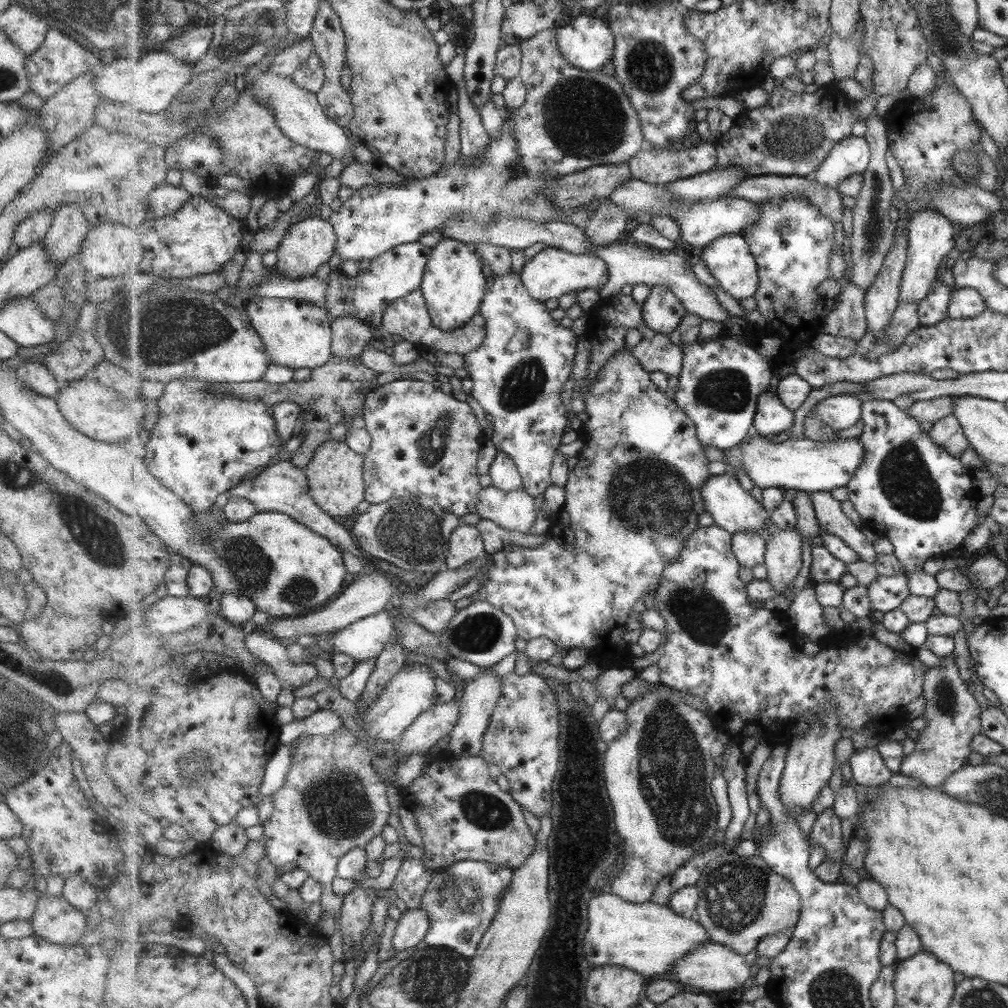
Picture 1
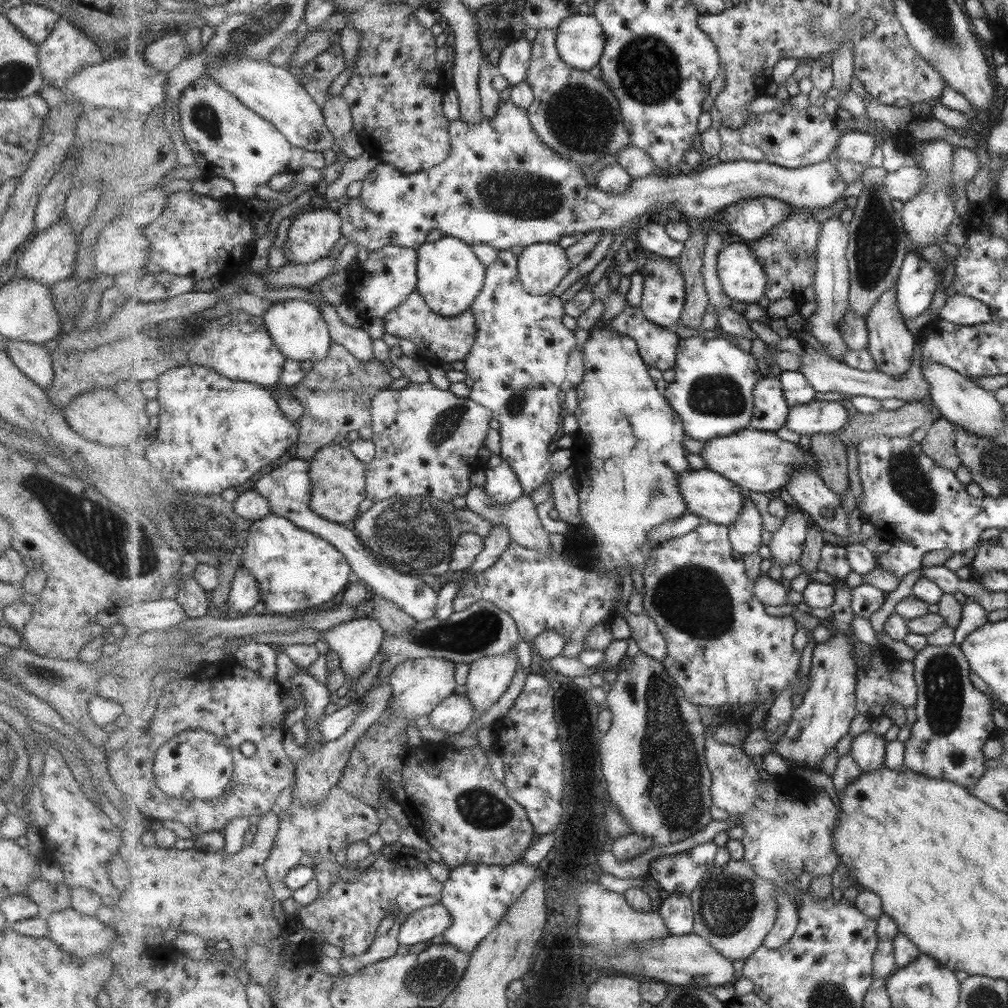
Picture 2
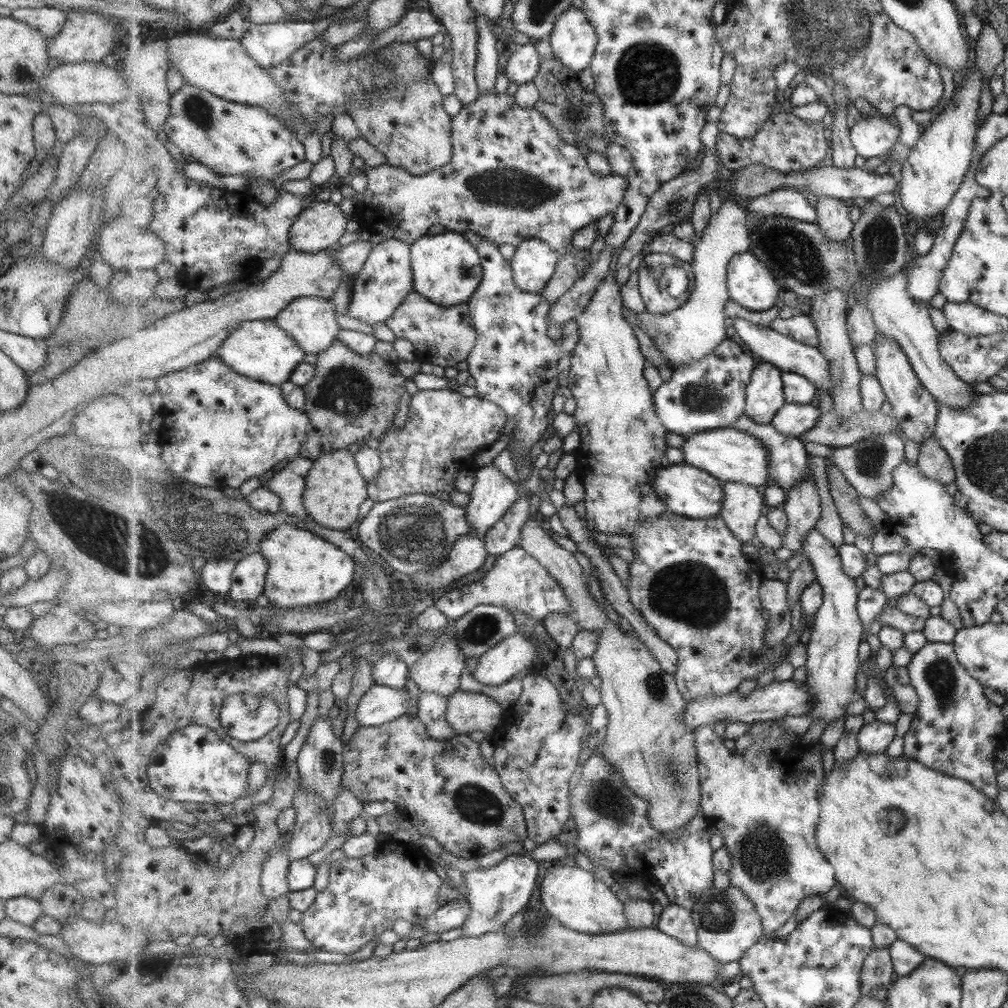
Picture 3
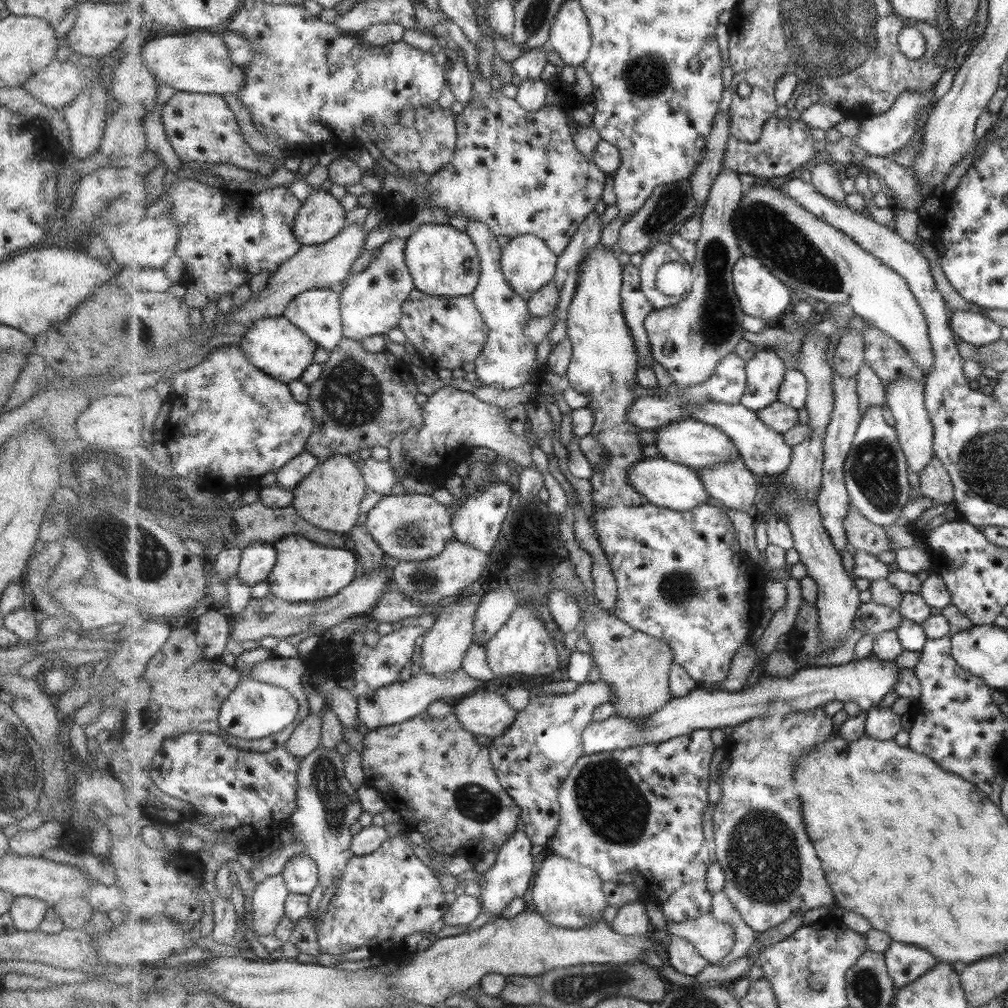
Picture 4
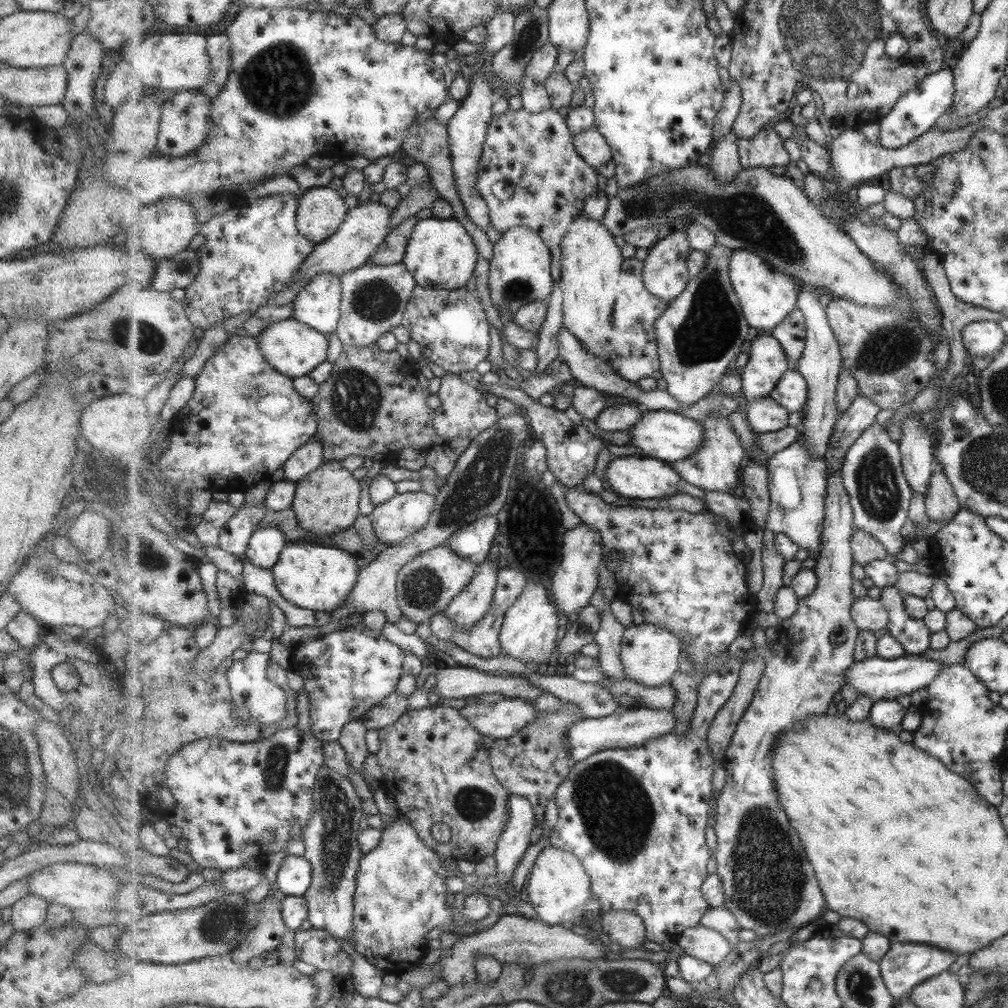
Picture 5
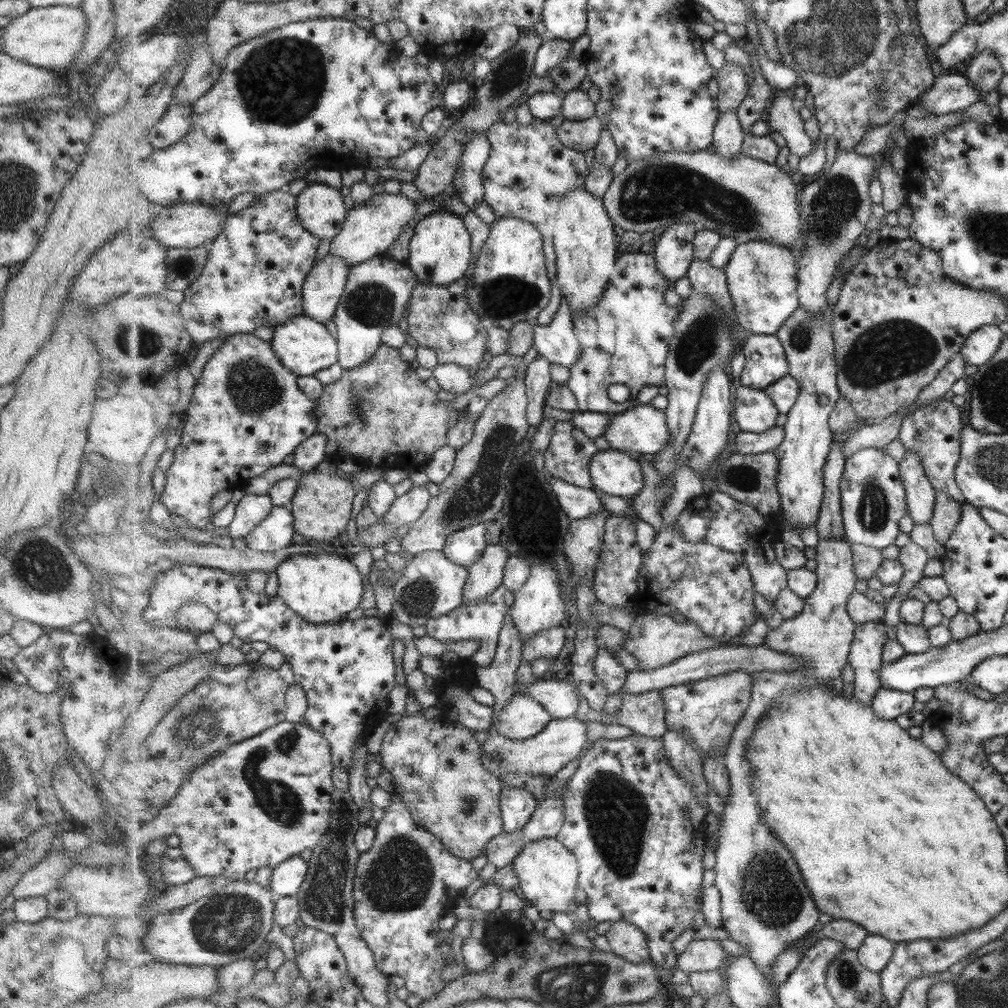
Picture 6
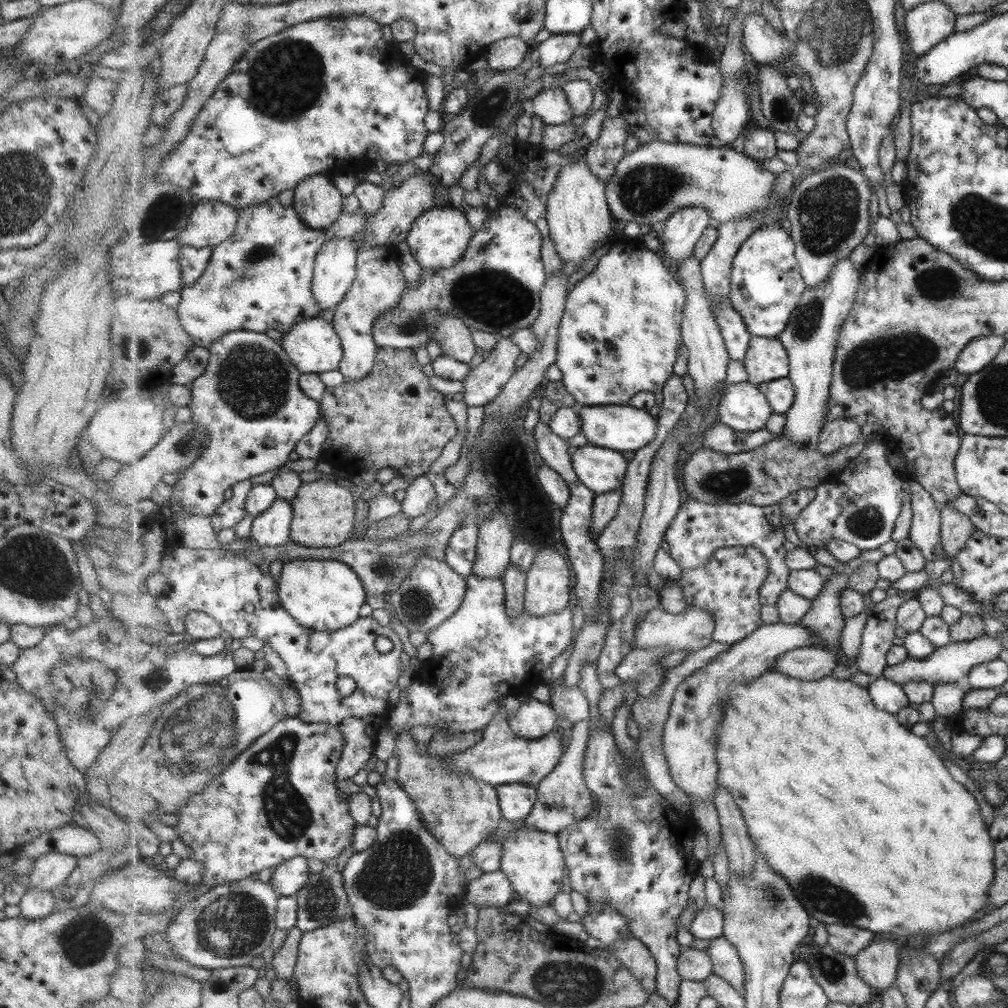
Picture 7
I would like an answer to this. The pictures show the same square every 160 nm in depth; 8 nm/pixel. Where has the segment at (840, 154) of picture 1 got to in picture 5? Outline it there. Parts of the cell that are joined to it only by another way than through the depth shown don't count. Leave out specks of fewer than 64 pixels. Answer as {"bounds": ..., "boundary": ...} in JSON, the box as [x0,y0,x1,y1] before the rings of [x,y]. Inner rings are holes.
{"bounds":[879,69,953,150],"boundary":[[[942,69],[926,78],[916,90],[901,97],[896,108],[879,124],[881,125],[880,144],[885,148],[895,150],[903,148],[933,129],[936,119],[953,104],[953,77],[952,72]]]}

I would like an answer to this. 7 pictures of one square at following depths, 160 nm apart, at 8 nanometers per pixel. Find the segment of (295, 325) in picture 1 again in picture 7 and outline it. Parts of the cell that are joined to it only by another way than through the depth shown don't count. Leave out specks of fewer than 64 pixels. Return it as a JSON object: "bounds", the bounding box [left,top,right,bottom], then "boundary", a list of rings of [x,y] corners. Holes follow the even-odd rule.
{"bounds":[313,238,359,310],"boundary":[[[352,238],[329,239],[316,258],[313,292],[322,310],[335,310],[357,278],[359,244]]]}

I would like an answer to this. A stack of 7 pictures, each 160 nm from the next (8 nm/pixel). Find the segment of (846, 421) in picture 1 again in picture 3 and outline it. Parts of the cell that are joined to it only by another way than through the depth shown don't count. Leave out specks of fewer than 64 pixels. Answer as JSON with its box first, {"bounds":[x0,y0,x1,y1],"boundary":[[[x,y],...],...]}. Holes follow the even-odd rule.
{"bounds":[772,403,821,437],"boundary":[[[785,403],[773,417],[772,423],[781,434],[800,437],[817,424],[821,410],[809,404]]]}

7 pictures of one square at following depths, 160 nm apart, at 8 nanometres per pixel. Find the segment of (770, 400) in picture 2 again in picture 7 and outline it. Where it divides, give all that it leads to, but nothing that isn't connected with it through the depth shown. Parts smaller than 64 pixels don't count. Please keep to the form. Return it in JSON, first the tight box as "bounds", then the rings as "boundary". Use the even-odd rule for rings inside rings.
{"bounds":[744,336,790,385],"boundary":[[[753,336],[744,363],[749,382],[756,385],[790,375],[788,349],[778,337]]]}

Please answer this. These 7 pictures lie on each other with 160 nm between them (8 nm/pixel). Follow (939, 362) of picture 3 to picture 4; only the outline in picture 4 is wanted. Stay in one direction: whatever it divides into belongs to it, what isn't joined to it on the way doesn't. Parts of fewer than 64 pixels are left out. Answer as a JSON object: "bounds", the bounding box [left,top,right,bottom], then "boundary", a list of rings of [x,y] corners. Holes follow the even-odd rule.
{"bounds":[734,182,933,380],"boundary":[[[765,182],[762,186],[752,186],[746,191],[734,216],[734,229],[740,240],[742,252],[763,261],[794,291],[801,290],[826,304],[841,304],[841,302],[849,304],[855,317],[860,317],[888,332],[924,368],[927,380],[930,368],[933,366],[933,345],[929,336],[929,324],[925,320],[925,312],[904,276],[873,256],[873,253],[867,252],[857,244],[856,240],[853,240],[853,237],[847,236],[841,232],[841,229],[835,228],[826,220],[821,220],[817,215],[809,212],[809,209],[788,192],[781,190],[781,187],[775,188]]]}

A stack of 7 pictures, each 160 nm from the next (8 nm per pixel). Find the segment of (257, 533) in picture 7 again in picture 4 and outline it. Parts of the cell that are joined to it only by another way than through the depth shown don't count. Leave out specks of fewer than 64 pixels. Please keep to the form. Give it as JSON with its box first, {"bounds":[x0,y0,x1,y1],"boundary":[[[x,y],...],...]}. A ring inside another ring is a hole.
{"bounds":[237,544,278,588],"boundary":[[[251,544],[242,555],[237,576],[247,584],[249,588],[257,586],[257,582],[265,582],[269,579],[272,570],[277,565],[278,554],[273,544]]]}

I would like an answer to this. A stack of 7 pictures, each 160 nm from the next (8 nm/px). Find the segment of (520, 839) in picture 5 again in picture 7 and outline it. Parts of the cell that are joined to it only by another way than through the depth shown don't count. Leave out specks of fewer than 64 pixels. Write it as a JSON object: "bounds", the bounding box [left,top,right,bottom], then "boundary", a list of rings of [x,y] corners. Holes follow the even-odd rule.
{"bounds":[496,784,538,823],"boundary":[[[504,784],[496,787],[502,816],[509,823],[523,822],[538,802],[538,790],[524,784]]]}

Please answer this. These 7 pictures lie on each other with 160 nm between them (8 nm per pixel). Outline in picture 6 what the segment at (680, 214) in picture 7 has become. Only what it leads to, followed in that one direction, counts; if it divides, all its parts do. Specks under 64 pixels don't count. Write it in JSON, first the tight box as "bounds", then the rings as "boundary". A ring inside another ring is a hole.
{"bounds":[654,222,697,282],"boundary":[[[676,222],[655,242],[654,255],[661,272],[672,282],[687,276],[696,247],[697,228],[693,222]]]}

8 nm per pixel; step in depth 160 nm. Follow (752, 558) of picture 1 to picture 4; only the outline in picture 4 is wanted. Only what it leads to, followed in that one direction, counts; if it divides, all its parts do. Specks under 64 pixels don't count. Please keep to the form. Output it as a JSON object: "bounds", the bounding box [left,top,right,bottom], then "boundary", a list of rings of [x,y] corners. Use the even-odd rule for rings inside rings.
{"bounds":[697,457,759,514],"boundary":[[[743,457],[697,471],[711,498],[722,502],[723,508],[737,509],[745,514],[758,514],[759,506],[753,504],[757,496],[757,480]]]}

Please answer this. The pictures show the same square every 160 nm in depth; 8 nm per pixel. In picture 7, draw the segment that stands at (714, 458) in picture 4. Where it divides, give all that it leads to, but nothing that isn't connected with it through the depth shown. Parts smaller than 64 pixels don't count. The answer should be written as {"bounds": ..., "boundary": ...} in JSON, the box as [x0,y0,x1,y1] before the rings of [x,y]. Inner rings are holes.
{"bounds":[579,404,657,452],"boundary":[[[631,404],[582,406],[579,412],[582,433],[588,439],[588,444],[610,448],[617,452],[625,452],[625,450],[636,452],[656,438],[657,417],[653,419],[648,410],[635,408]]]}

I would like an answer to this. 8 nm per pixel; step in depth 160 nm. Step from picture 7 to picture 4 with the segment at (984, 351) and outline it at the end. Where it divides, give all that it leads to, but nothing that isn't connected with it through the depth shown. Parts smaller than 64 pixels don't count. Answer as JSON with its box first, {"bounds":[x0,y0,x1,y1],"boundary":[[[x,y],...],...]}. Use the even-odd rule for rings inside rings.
{"bounds":[949,310,1001,349],"boundary":[[[955,310],[949,324],[960,340],[981,349],[1000,338],[1001,328],[978,312]]]}

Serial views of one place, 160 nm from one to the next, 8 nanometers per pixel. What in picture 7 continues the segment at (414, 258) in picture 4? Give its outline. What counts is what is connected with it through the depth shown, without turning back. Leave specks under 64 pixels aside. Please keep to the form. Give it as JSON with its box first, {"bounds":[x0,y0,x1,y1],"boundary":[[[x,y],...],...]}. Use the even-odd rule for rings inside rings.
{"bounds":[406,206,476,269],"boundary":[[[453,206],[429,209],[411,227],[406,244],[421,268],[450,269],[460,261],[476,231],[465,212]]]}

